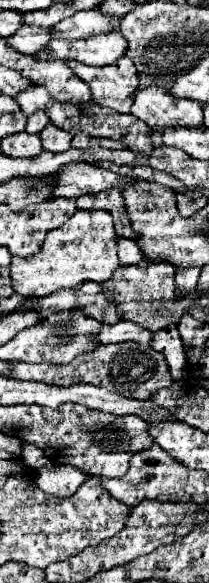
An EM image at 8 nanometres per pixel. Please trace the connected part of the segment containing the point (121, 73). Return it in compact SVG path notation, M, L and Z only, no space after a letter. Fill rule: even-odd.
M120 57L114 65L106 65L106 67L88 67L88 65L80 65L80 61L66 61L66 65L72 69L72 73L76 73L92 91L92 101L96 105L104 105L108 109L116 109L118 113L130 113L132 107L132 95L138 89L138 73L136 67L132 65L130 57Z

